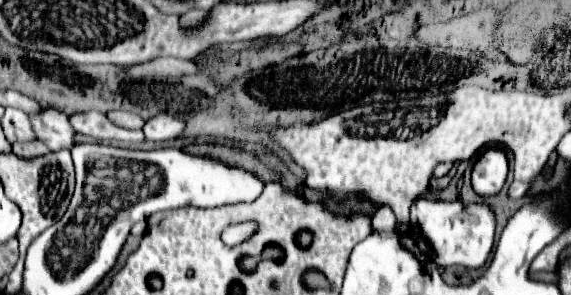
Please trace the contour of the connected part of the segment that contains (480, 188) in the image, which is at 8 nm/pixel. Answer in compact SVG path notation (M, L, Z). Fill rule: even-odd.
M486 149L474 163L471 173L473 190L480 197L494 197L506 183L508 157L502 149Z

